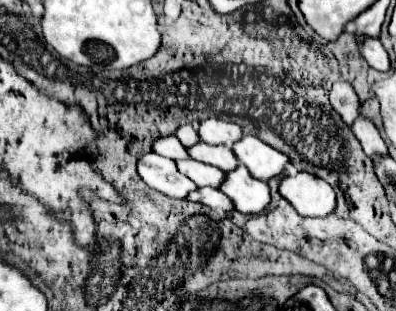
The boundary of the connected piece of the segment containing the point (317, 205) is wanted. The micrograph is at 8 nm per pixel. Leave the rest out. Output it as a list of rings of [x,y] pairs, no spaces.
[[[297,173],[295,177],[285,177],[281,181],[279,193],[303,217],[327,217],[335,211],[337,205],[333,187],[311,173]]]

